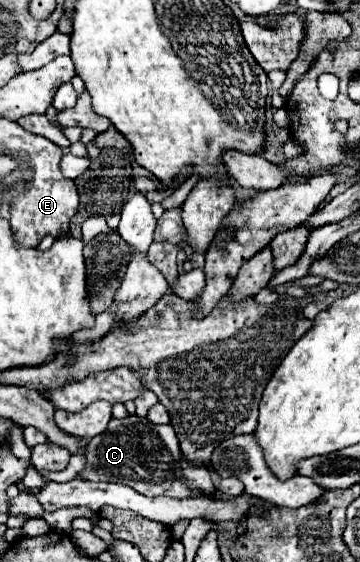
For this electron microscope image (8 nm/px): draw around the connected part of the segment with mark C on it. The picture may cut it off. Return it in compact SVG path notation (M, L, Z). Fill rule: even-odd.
M129 415L125 419L111 419L107 431L93 437L87 449L85 471L79 475L89 481L111 481L127 485L147 497L199 497L205 495L201 489L191 489L185 483L181 471L181 447L171 425L153 425L147 419Z

